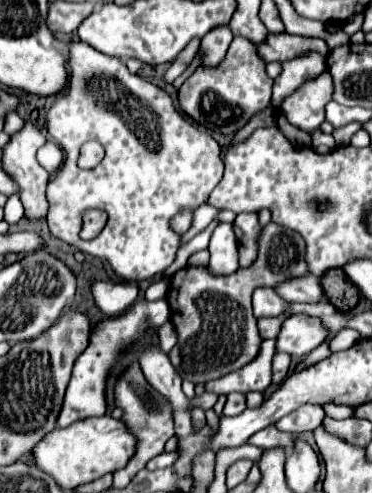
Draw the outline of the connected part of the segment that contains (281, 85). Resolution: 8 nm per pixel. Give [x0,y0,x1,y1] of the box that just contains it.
[271,55,327,109]

